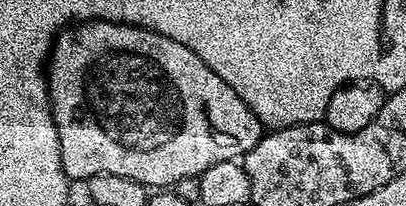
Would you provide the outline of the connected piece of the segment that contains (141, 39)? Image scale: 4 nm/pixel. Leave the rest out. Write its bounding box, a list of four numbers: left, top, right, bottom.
[48,22,264,188]

